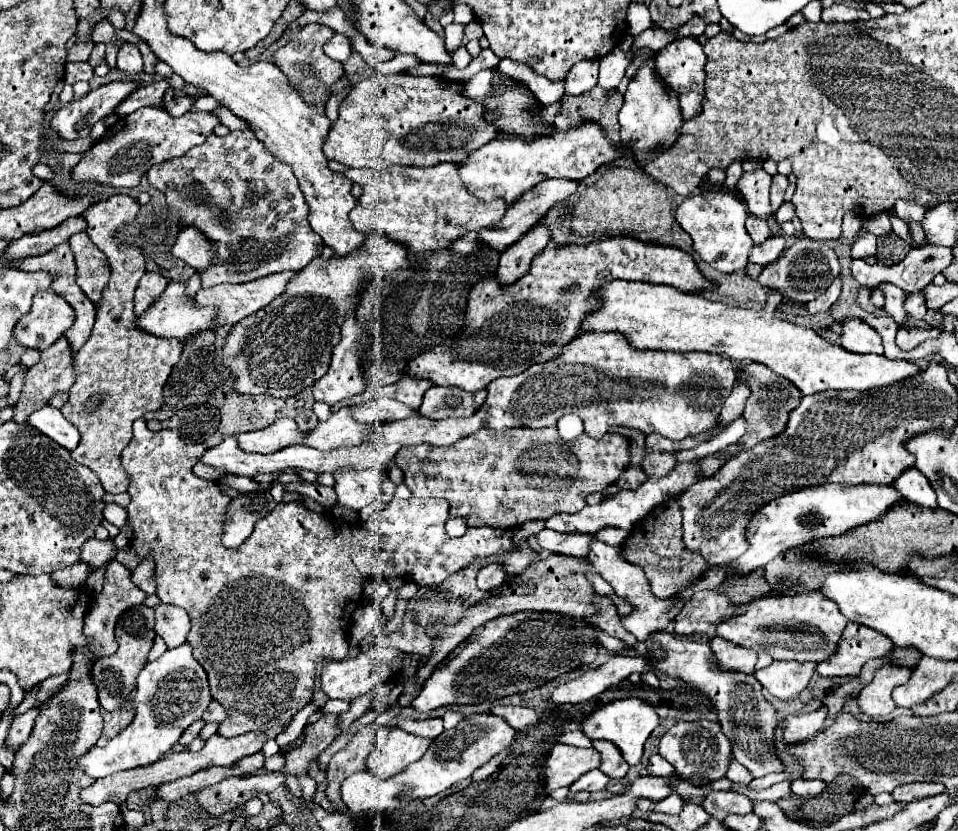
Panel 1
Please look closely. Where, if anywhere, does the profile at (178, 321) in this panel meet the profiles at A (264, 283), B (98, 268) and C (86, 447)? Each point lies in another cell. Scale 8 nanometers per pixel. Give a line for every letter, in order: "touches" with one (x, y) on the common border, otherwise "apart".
A: touches (209, 305)
B: apart
C: touches (155, 334)

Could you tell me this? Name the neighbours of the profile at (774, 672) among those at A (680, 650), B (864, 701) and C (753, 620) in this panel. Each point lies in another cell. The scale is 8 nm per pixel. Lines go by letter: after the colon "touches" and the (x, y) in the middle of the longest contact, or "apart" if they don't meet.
A: touches (759, 683)
B: apart
C: touches (795, 660)

